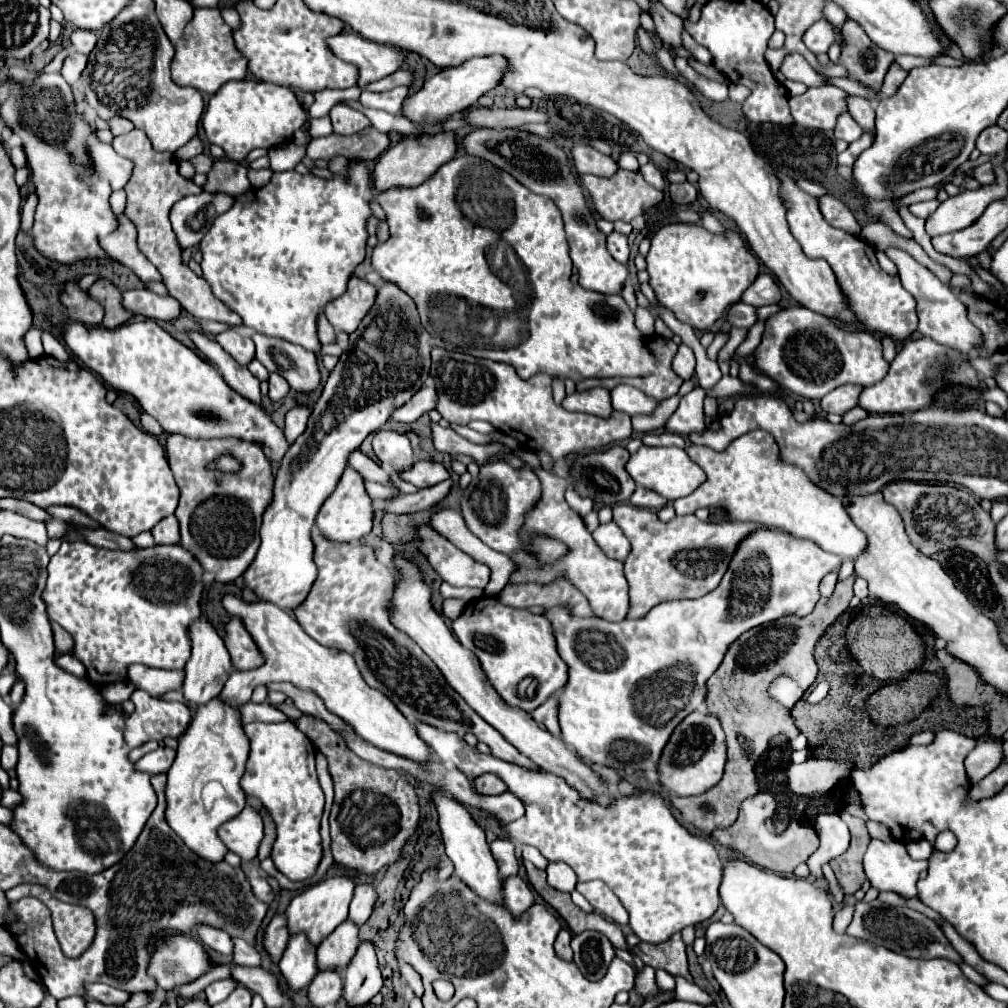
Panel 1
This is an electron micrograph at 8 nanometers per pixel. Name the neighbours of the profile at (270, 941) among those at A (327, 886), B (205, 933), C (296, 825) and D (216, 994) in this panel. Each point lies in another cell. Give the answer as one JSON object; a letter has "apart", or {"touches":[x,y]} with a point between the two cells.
{"A":{"touches":[287,923]},"B":"apart","C":"apart","D":"apart"}

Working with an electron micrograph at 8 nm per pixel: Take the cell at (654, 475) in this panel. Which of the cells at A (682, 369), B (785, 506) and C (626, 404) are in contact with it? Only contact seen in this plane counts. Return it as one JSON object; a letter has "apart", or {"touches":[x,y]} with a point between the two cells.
{"A":"apart","B":{"touches":[701,469]},"C":"apart"}

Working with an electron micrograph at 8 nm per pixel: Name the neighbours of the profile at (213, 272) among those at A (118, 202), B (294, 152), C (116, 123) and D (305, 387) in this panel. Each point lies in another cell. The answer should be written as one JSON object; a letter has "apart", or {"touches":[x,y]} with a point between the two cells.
{"A":"apart","B":{"touches":[283,171]},"C":"apart","D":{"touches":[285,341]}}

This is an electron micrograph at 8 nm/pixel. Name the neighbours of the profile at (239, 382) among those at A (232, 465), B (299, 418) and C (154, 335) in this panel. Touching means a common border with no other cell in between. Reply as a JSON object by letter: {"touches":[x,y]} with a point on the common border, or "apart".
{"A":"apart","B":"apart","C":{"touches":[226,381]}}

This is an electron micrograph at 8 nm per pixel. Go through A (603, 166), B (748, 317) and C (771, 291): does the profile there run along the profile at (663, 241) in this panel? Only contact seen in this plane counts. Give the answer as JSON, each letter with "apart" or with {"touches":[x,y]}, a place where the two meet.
{"A":"apart","B":{"touches":[727,314]},"C":{"touches":[748,287]}}

